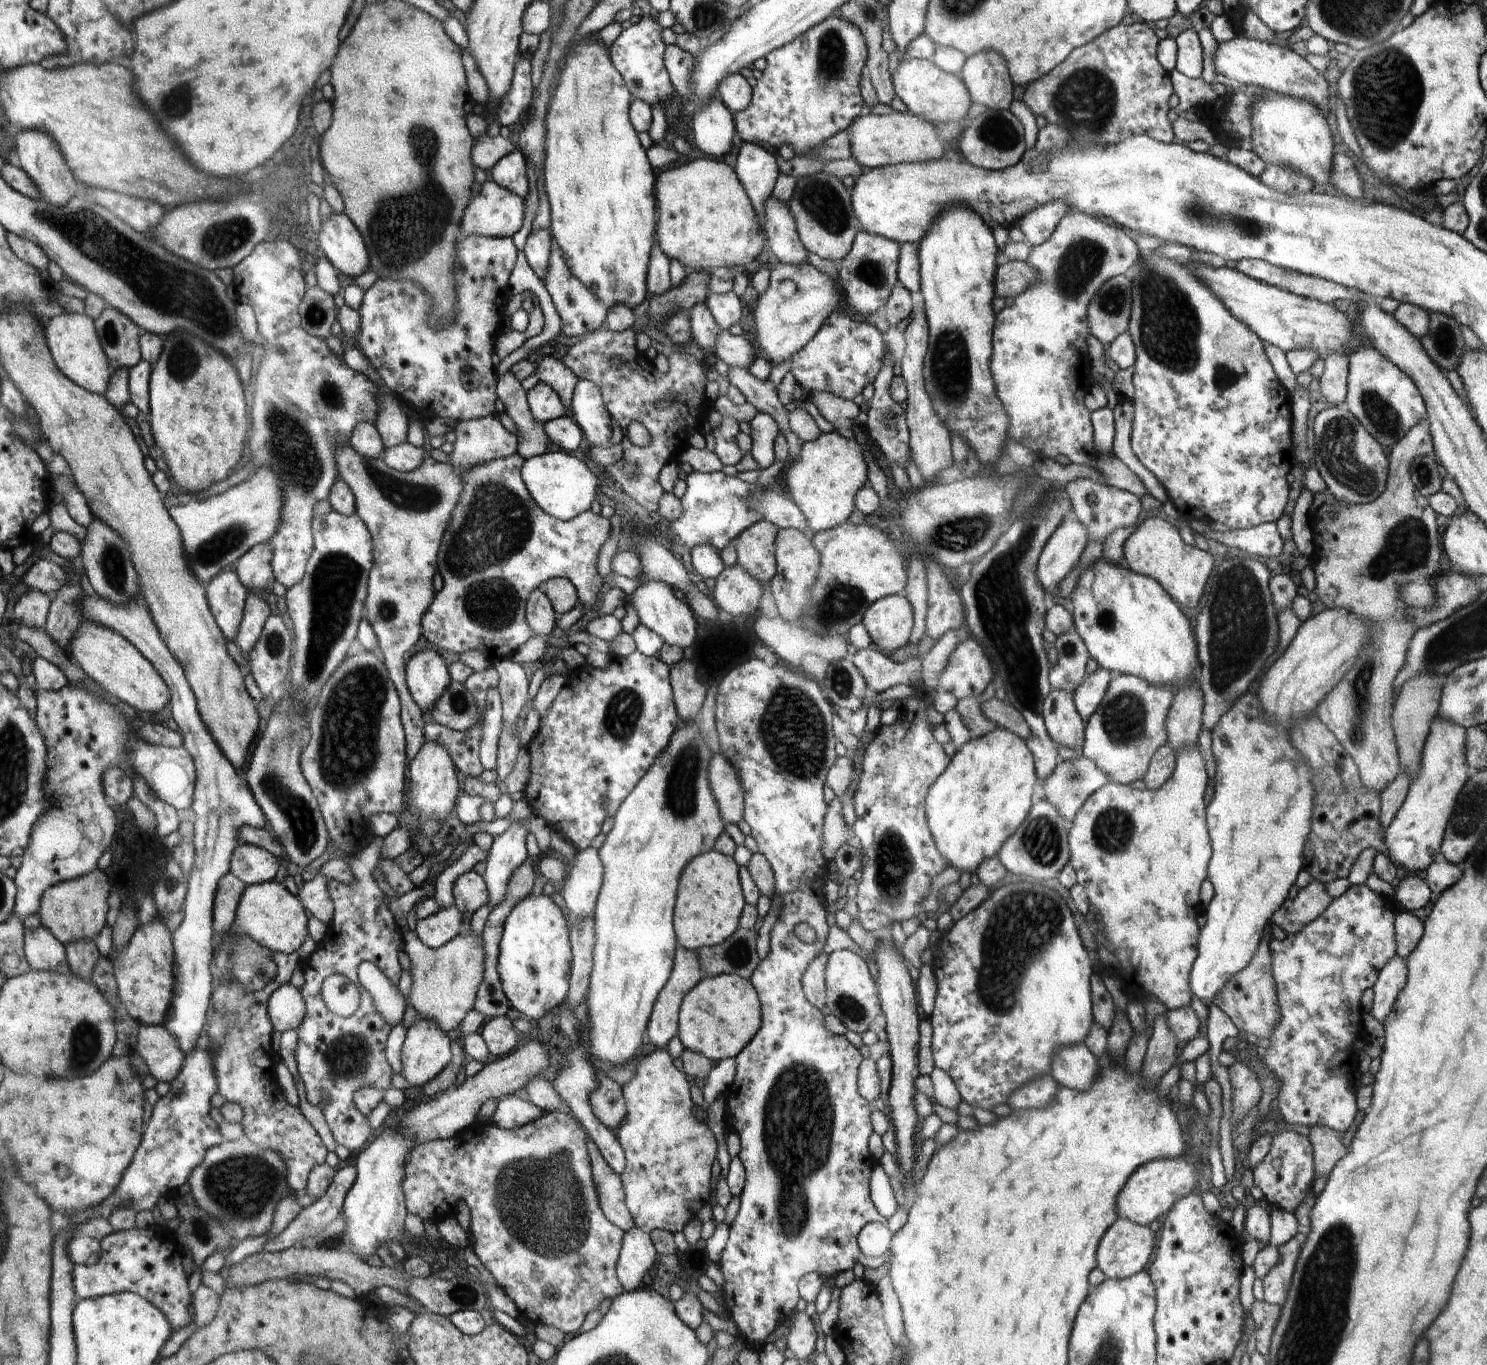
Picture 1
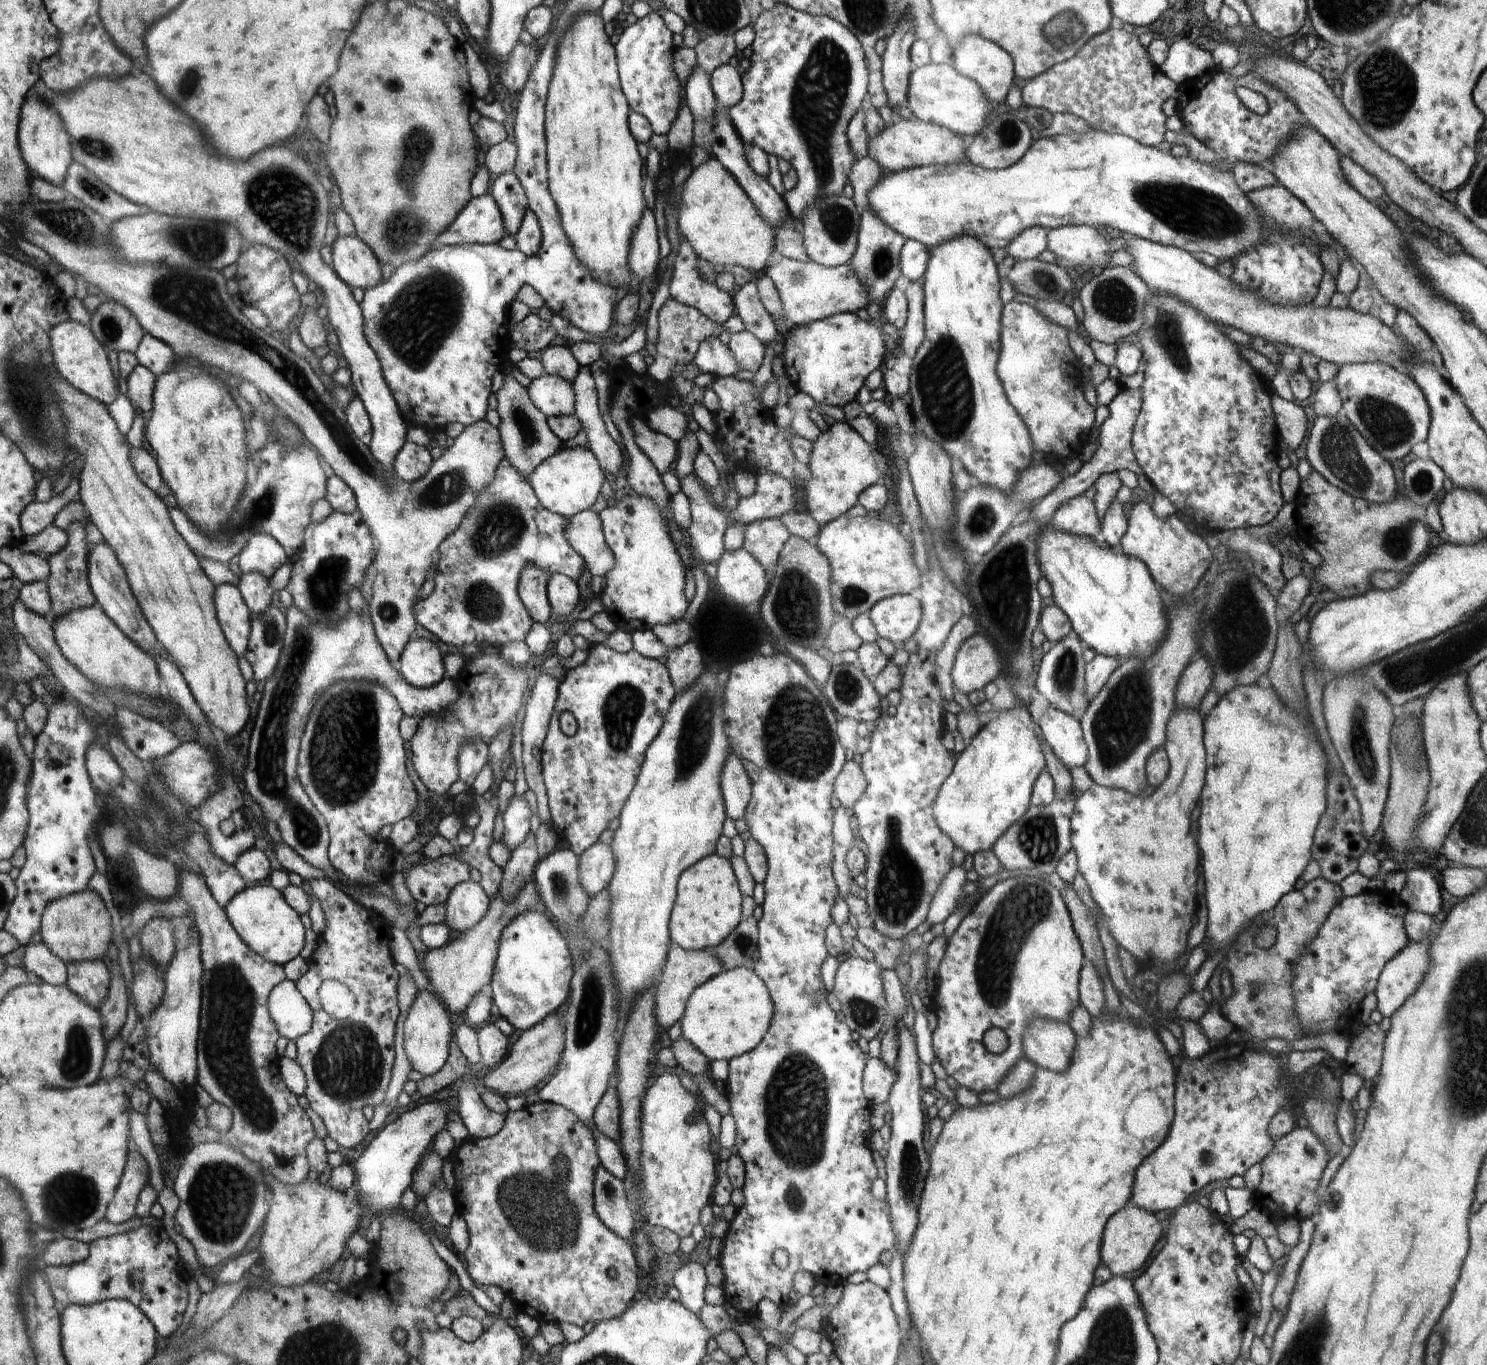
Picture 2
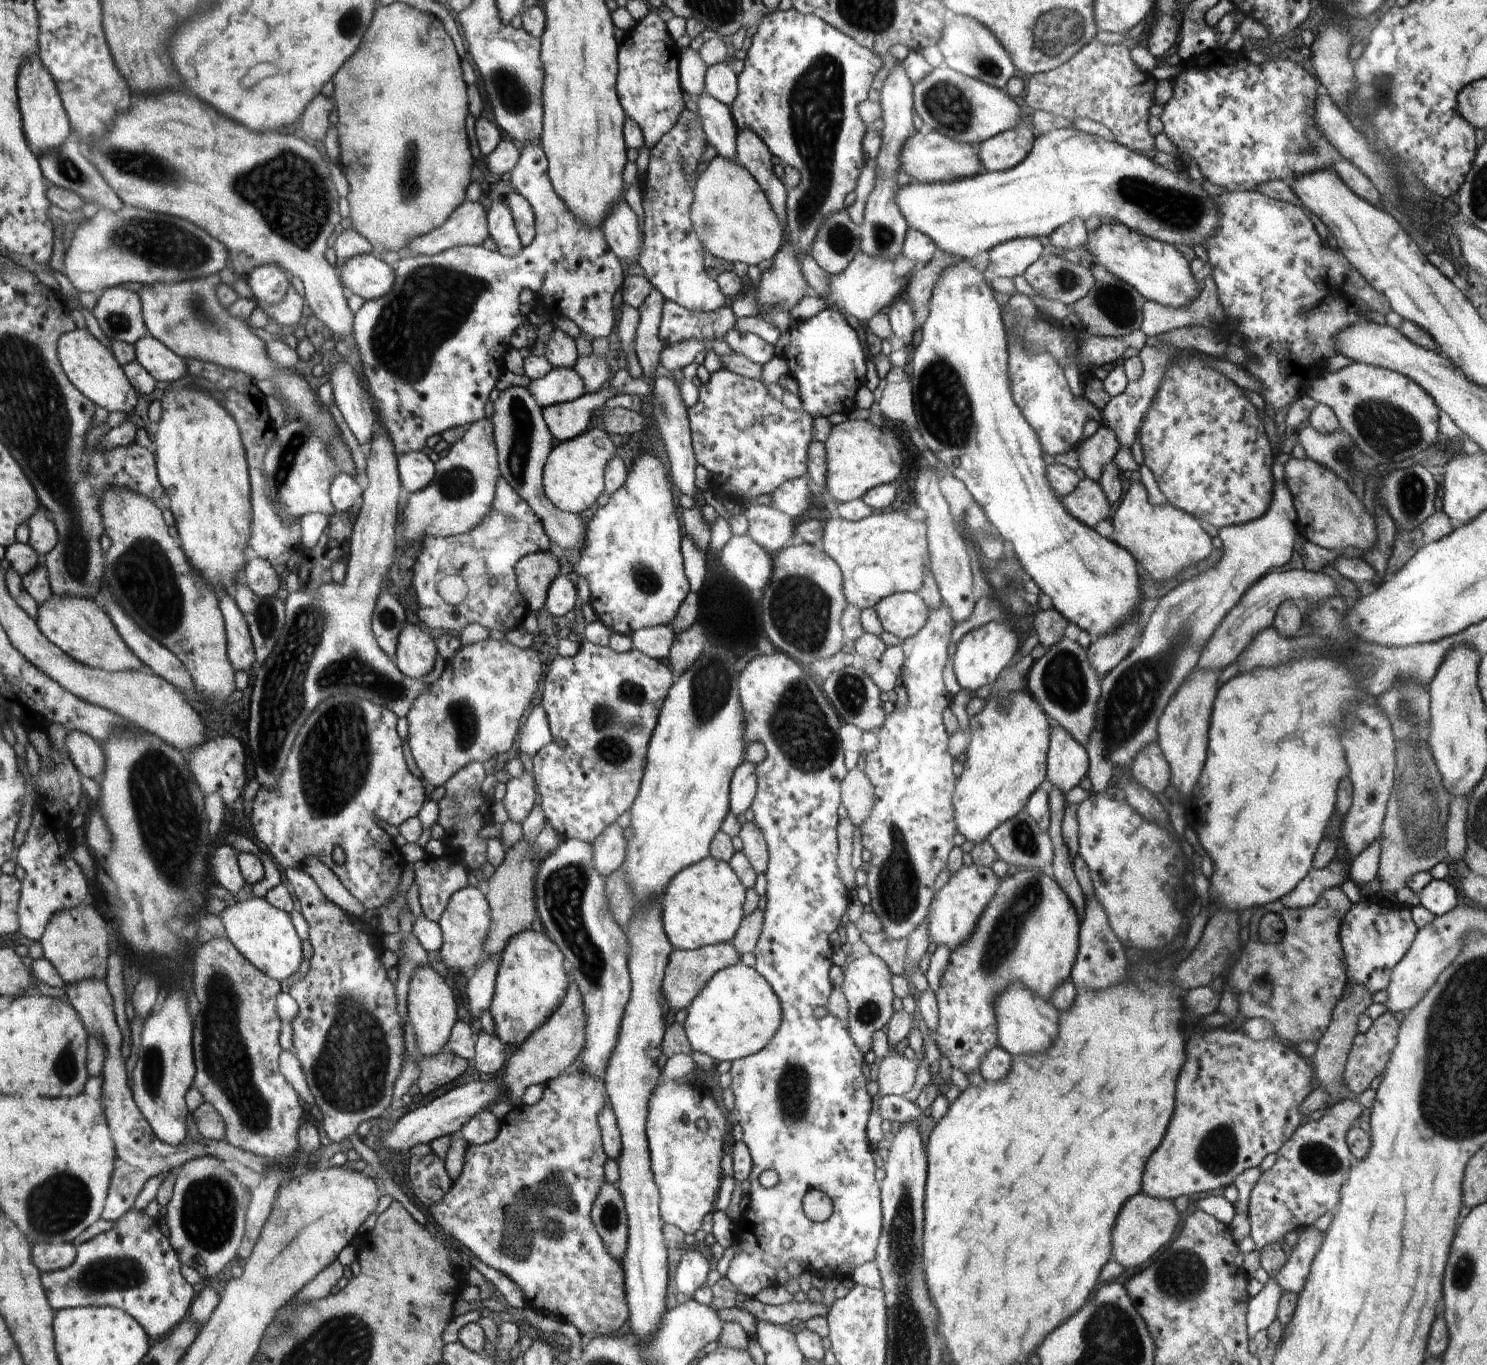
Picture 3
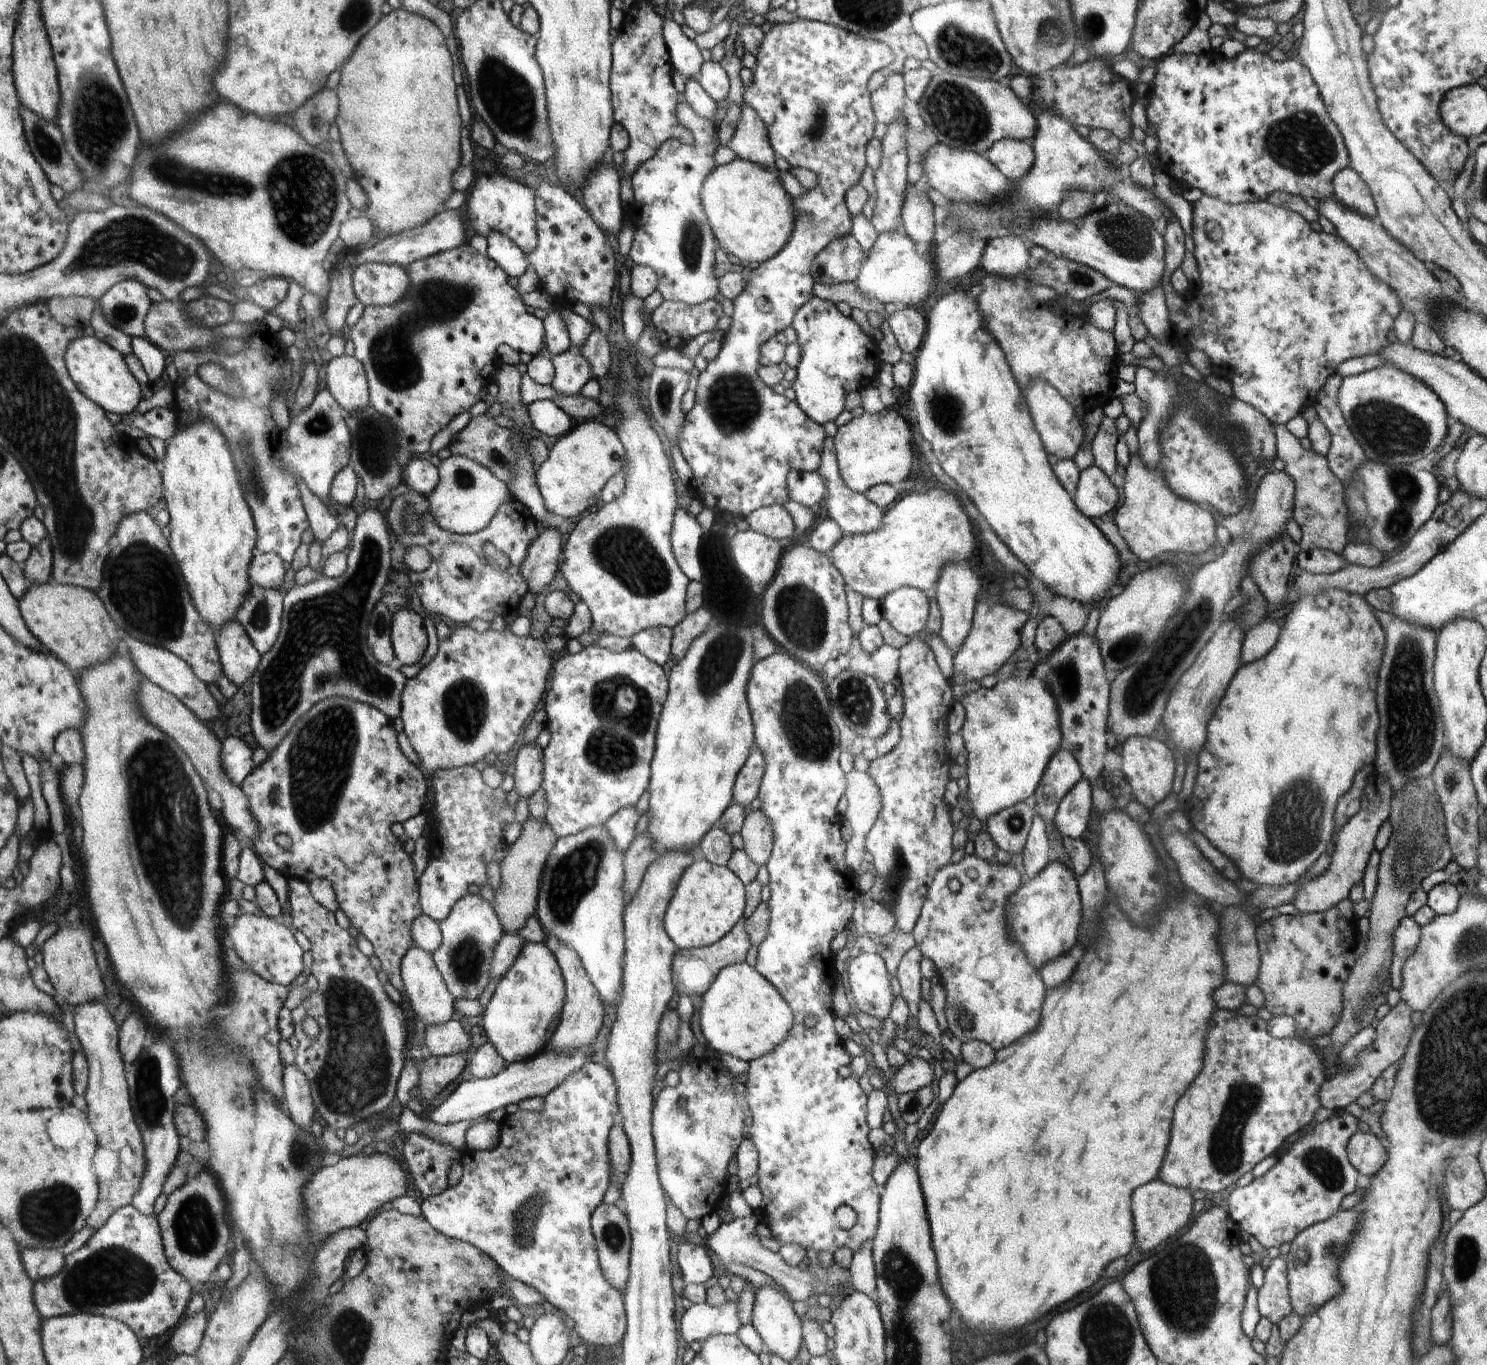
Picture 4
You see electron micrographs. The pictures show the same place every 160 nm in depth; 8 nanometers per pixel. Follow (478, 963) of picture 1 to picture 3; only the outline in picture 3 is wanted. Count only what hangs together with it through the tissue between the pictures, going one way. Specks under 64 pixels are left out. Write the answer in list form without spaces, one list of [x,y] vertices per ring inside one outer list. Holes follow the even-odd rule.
[[[521,839],[505,851],[505,857],[499,867],[488,877],[487,900],[492,901],[492,928],[485,941],[485,956],[500,955],[508,941],[518,933],[531,929],[538,914],[535,896],[535,879],[539,872],[541,855],[536,843]]]

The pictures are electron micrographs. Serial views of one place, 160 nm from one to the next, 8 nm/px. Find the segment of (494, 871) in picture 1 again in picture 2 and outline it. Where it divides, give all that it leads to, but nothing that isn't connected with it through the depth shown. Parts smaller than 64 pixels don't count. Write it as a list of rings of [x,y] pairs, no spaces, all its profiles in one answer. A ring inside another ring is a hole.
[[[509,794],[506,811],[502,814],[504,819],[504,832],[502,840],[511,848],[516,848],[528,833],[530,833],[530,806],[526,803],[524,795]]]

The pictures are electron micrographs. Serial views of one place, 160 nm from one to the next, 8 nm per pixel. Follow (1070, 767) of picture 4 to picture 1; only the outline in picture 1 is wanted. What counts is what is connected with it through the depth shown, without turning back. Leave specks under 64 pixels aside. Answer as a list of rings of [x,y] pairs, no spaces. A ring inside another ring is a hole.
[[[1051,689],[1042,711],[1045,727],[1057,747],[1067,746],[1077,751],[1083,746],[1085,722],[1075,707],[1073,693]]]

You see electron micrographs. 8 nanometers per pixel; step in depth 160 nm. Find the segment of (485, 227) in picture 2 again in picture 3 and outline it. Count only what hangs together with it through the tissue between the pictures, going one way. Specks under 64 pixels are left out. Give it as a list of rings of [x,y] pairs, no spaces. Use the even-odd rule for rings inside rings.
[[[480,201],[464,202],[442,227],[412,239],[399,254],[432,256],[449,248],[482,245],[490,235],[486,213]]]

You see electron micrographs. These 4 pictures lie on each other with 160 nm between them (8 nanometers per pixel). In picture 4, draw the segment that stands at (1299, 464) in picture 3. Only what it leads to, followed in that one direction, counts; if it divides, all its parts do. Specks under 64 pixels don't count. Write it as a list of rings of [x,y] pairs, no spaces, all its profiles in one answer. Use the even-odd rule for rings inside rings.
[[[1275,425],[1275,439],[1278,466],[1286,471],[1295,484],[1293,516],[1300,526],[1302,551],[1326,549],[1341,554],[1345,534],[1349,530],[1349,517],[1343,499],[1343,482],[1330,470],[1326,457],[1312,449],[1304,449],[1286,425]]]

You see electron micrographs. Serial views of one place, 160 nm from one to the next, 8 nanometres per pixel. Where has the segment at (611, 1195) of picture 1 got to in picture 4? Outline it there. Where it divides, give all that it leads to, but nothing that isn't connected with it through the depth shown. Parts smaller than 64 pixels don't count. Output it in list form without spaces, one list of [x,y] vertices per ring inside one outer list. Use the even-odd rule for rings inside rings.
[[[603,1202],[591,1217],[592,1233],[599,1248],[600,1268],[616,1290],[624,1291],[631,1261],[631,1229],[616,1204]]]

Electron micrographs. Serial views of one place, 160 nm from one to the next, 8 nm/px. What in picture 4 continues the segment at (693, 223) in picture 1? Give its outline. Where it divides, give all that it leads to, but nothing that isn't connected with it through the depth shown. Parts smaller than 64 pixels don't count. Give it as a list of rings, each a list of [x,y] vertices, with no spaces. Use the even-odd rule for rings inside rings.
[[[742,159],[717,165],[700,188],[700,204],[721,248],[726,254],[738,257],[742,265],[767,262],[783,251],[784,244],[791,240],[794,204],[772,168]]]

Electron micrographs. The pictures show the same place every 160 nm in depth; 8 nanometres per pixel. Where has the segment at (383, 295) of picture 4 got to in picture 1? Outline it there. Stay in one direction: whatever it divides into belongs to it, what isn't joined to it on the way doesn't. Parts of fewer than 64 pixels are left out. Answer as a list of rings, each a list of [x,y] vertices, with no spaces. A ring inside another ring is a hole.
[[[332,212],[328,220],[321,222],[317,235],[320,252],[339,273],[356,279],[368,270],[370,256],[363,235],[345,213]]]

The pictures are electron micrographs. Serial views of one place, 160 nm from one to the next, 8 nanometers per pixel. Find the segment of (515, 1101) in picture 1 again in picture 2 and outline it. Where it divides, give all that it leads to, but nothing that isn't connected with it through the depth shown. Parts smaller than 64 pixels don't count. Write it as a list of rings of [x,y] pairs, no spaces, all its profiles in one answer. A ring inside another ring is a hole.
[[[472,1081],[459,1090],[459,1115],[469,1136],[485,1139],[494,1136],[503,1127],[505,1116],[488,1109],[474,1089]]]

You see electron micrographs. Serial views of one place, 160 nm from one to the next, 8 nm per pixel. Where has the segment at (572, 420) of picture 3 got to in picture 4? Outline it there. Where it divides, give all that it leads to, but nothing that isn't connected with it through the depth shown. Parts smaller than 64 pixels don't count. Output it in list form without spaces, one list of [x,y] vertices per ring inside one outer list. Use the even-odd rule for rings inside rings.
[[[553,399],[538,400],[528,405],[528,414],[534,429],[554,438],[566,436],[576,425]]]

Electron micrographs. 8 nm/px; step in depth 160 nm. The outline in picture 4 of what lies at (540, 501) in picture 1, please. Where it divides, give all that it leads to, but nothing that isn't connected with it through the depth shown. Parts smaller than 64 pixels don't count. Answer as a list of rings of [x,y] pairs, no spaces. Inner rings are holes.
[[[601,421],[576,423],[550,450],[548,458],[538,466],[536,483],[550,514],[576,518],[601,499],[600,492],[620,470],[626,467],[627,452],[614,429]]]

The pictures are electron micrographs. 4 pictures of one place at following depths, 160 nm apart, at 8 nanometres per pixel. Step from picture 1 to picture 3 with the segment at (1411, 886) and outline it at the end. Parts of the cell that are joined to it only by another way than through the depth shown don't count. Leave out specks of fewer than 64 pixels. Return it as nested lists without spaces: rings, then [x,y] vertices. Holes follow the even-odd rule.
[[[1432,879],[1418,894],[1420,906],[1435,916],[1446,914],[1458,905],[1457,890],[1444,879]]]

